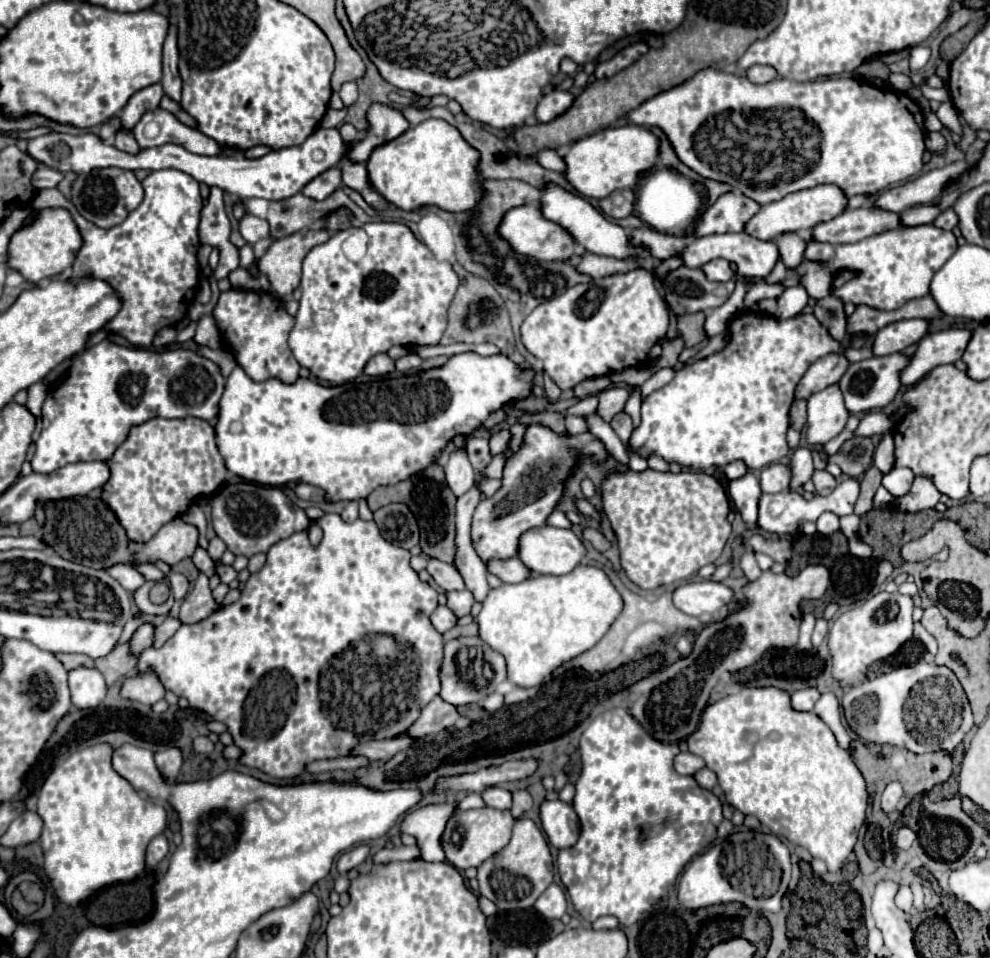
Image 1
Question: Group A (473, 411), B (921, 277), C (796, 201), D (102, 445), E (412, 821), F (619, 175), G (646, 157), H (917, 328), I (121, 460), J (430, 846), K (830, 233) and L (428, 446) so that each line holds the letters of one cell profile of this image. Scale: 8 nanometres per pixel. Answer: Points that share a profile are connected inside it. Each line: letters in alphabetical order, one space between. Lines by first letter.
A L
B
C
D
E J
F G
H
I
K

